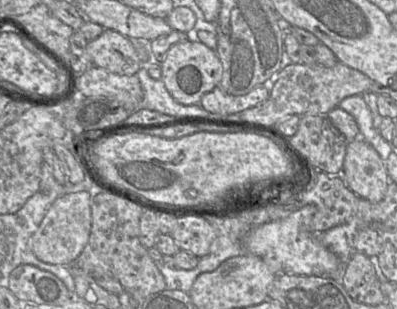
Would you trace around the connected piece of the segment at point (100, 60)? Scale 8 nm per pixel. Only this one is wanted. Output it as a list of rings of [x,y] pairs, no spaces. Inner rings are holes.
[[[104,29],[98,38],[88,42],[87,52],[92,65],[116,74],[135,75],[141,68],[132,40],[115,30]]]

